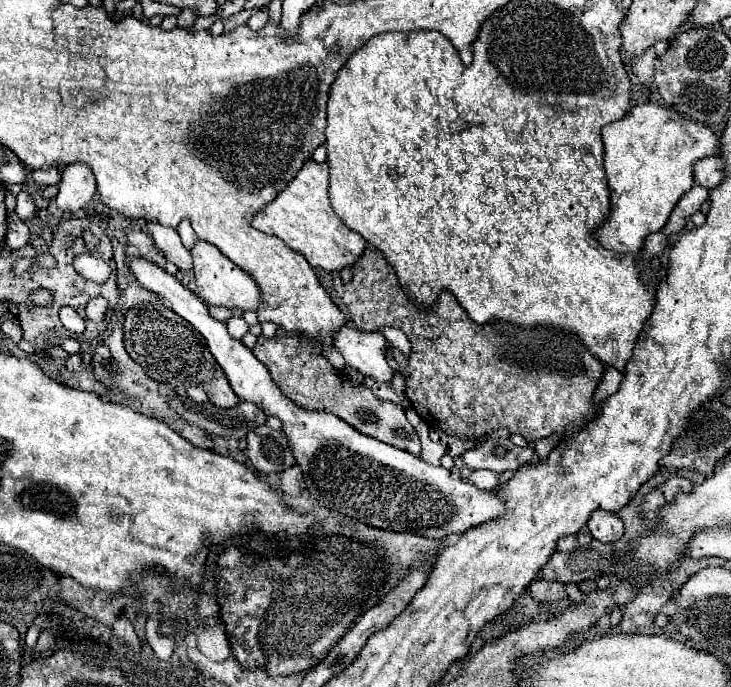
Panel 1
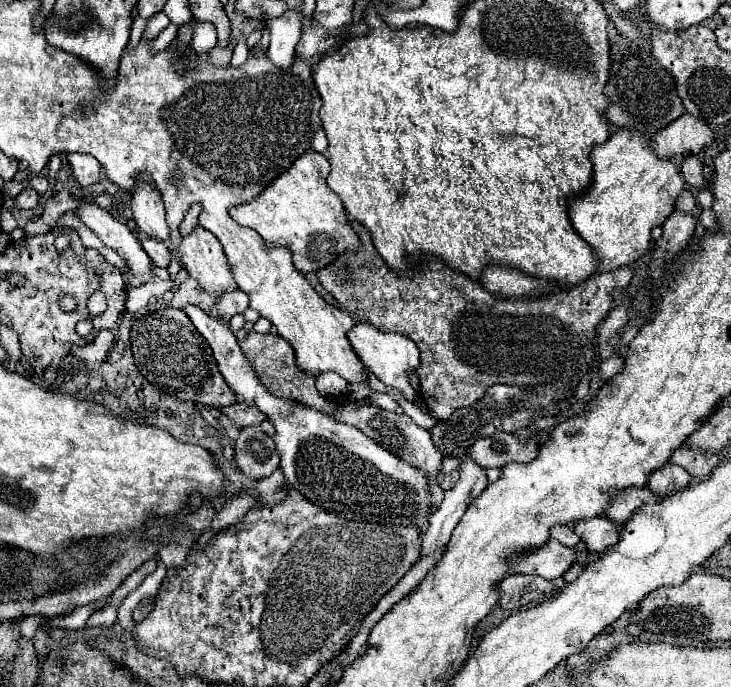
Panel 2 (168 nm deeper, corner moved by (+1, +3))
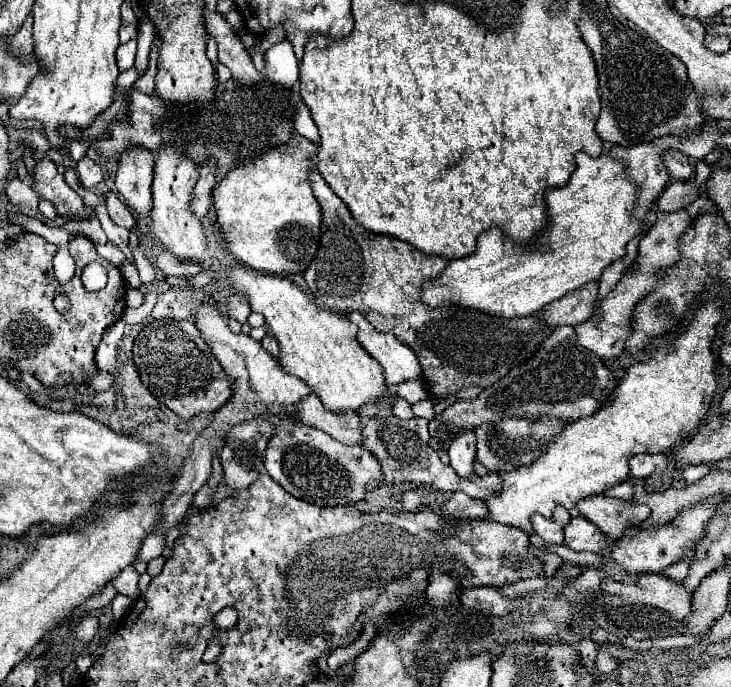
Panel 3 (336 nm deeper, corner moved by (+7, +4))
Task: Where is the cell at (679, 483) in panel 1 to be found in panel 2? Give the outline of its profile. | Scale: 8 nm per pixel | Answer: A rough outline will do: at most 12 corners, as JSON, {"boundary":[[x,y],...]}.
{"boundary":[[680,465],[656,469],[648,487],[658,497],[684,489],[688,471]]}

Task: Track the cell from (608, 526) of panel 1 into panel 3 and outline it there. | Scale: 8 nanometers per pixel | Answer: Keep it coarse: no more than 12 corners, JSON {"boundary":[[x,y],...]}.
{"boundary":[[586,518],[564,528],[564,546],[576,552],[606,548],[606,536]]}

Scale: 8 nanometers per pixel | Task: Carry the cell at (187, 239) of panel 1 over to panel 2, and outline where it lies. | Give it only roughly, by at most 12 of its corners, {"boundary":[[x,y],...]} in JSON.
{"boundary":[[192,205],[180,223],[180,235],[198,227],[200,205]]}

